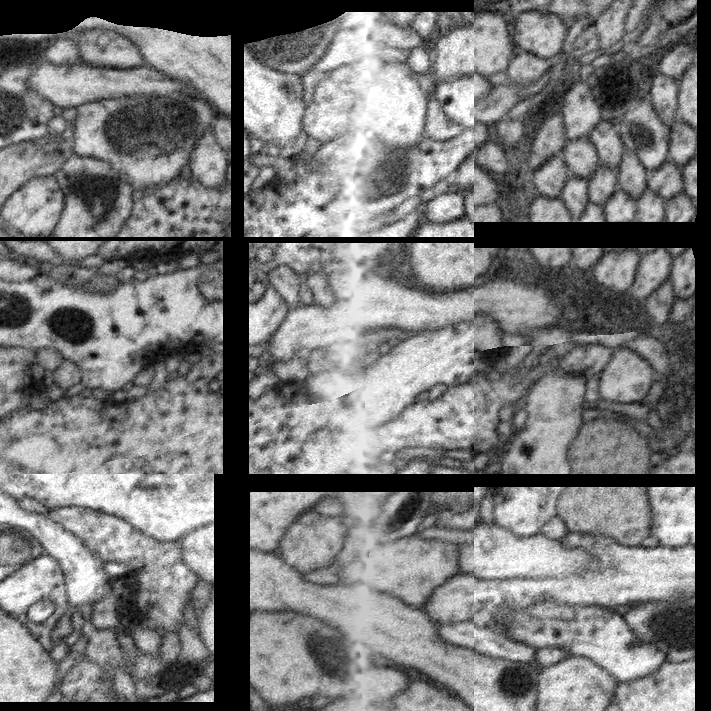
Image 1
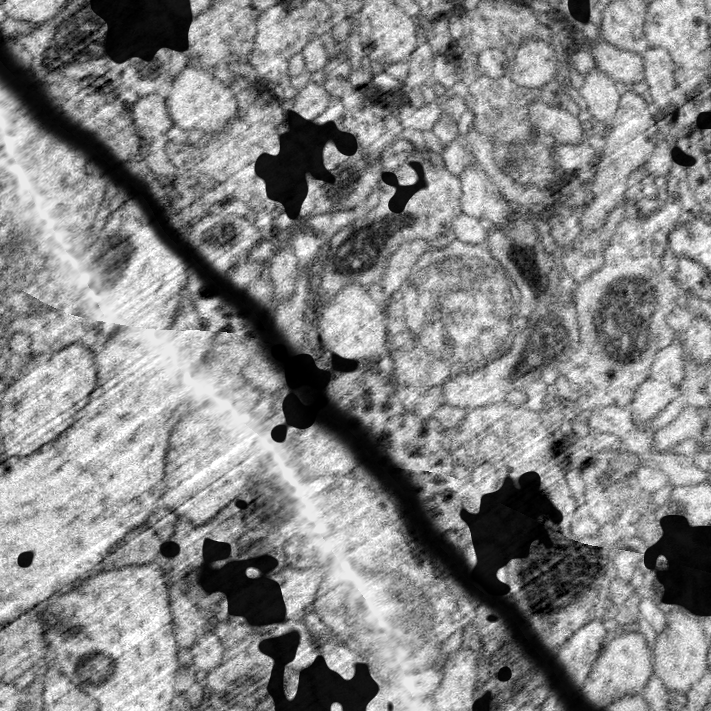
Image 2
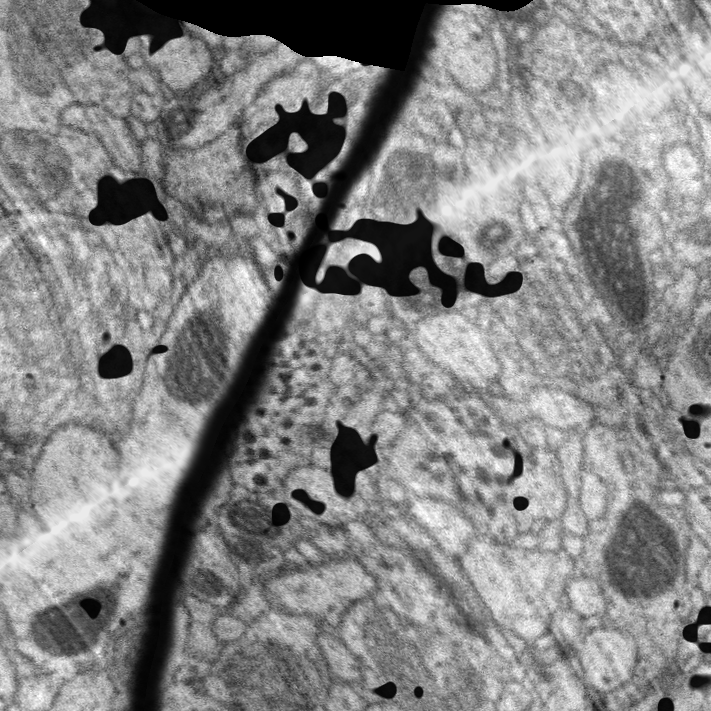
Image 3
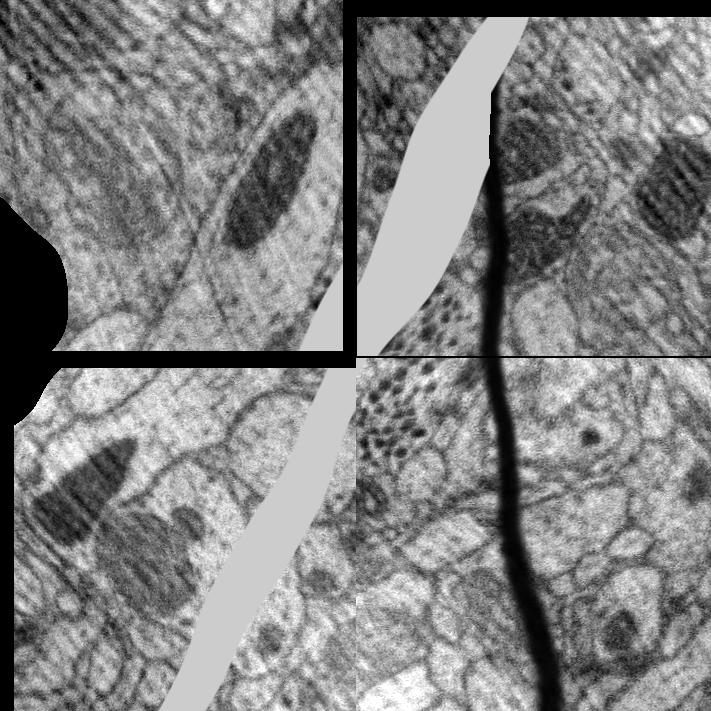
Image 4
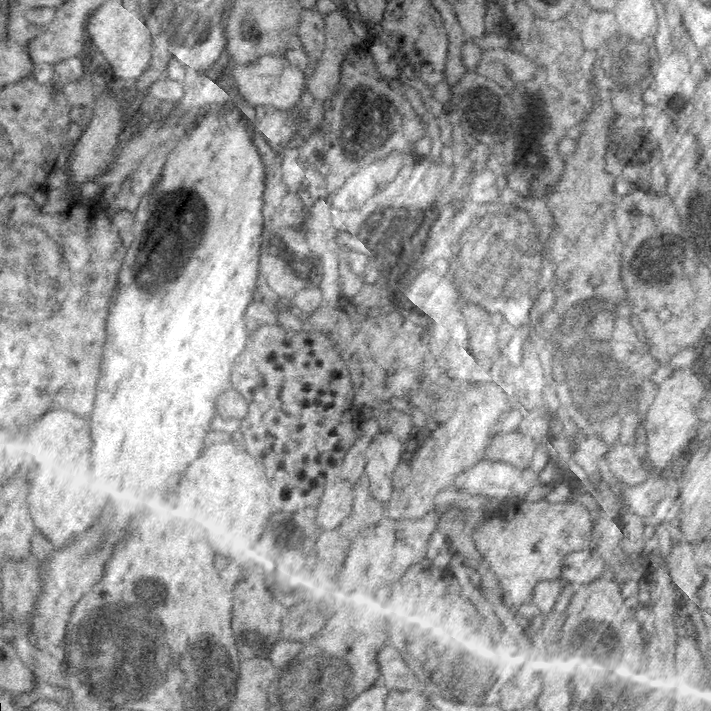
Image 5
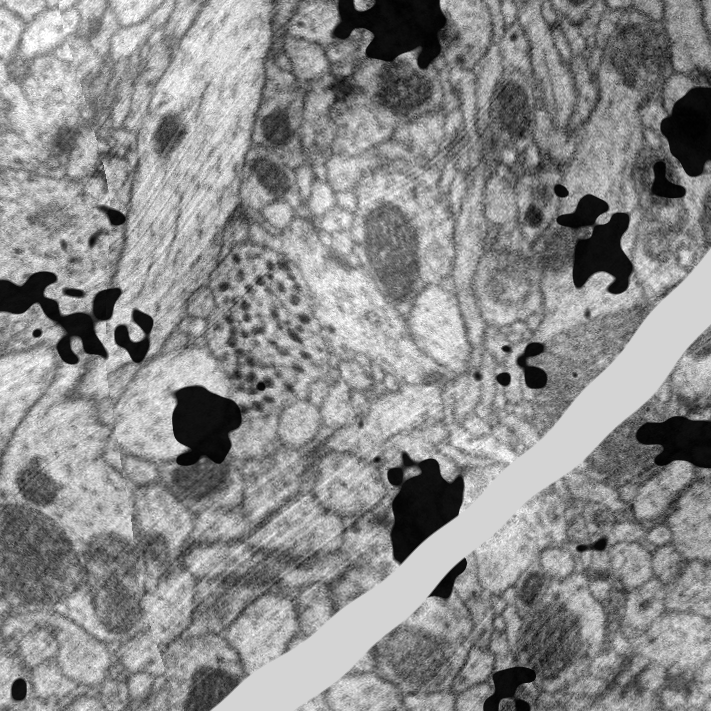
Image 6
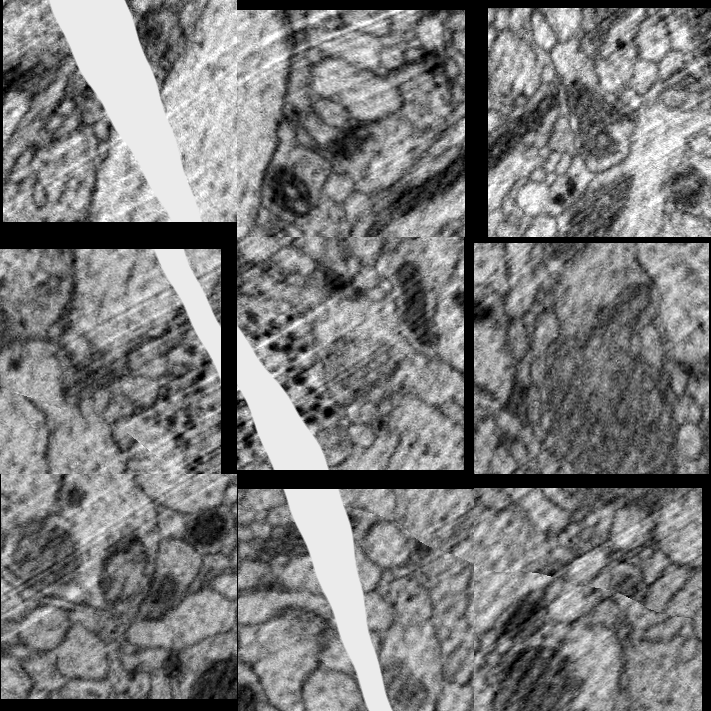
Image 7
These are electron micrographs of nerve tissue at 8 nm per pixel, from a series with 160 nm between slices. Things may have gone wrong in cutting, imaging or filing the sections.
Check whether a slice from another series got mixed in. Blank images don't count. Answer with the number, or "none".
1

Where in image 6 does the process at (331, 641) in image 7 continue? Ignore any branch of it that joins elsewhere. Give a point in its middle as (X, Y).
(312, 603)

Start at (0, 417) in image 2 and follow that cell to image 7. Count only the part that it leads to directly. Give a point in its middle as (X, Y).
(2, 452)

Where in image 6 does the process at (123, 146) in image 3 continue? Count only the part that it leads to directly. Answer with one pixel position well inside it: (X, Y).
(0, 29)

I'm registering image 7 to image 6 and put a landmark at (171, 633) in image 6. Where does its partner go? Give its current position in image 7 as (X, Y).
(176, 637)

